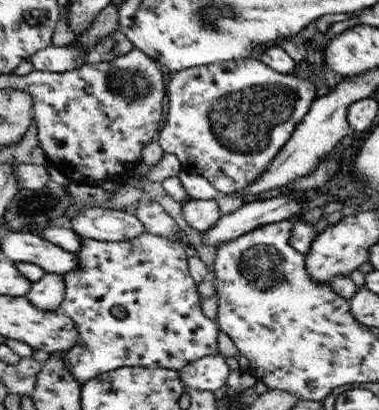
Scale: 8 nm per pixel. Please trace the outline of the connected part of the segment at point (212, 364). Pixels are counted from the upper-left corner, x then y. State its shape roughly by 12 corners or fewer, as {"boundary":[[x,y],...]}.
{"boundary":[[219,354],[178,369],[182,386],[213,391],[229,370]]}

